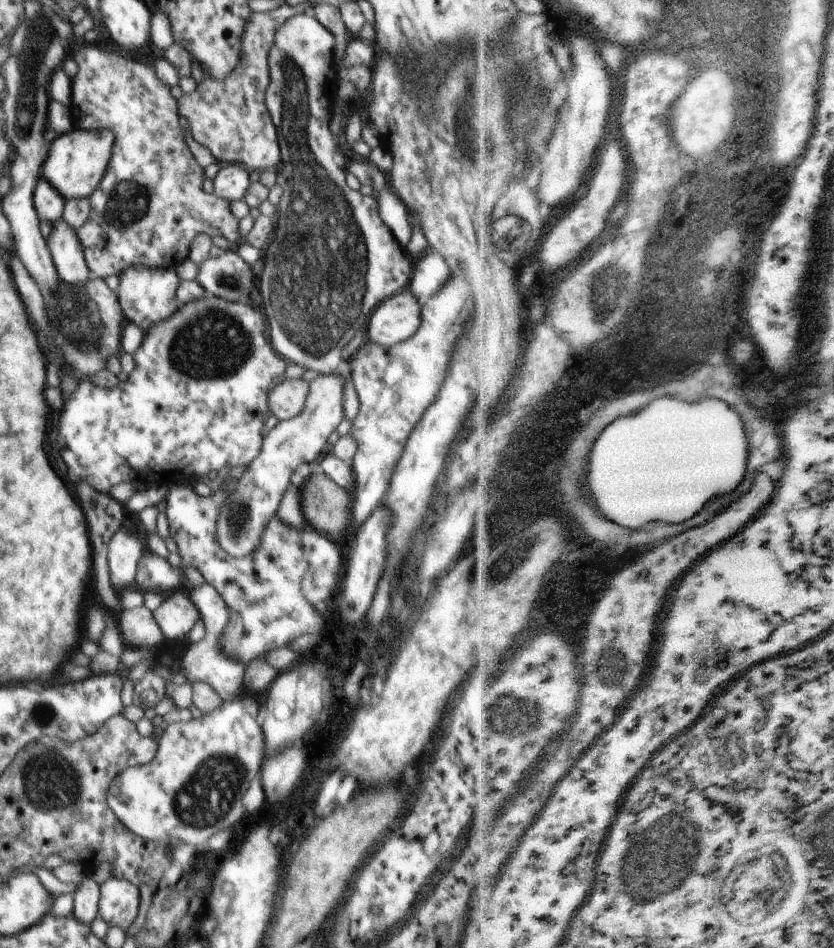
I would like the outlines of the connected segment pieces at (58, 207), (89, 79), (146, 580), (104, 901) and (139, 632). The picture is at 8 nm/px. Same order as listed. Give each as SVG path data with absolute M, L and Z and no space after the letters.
M41 176L34 188L34 208L39 220L46 220L52 225L63 218L65 199Z
M84 44L74 49L70 58L76 61L78 64L78 74L74 76L72 82L72 106L70 110L73 115L74 127L84 130L110 130L114 134L114 146L112 146L112 160L106 168L106 174L104 178L100 180L98 188L89 196L90 198L90 218L80 227L76 229L76 236L78 240L82 242L82 248L84 248L84 256L86 266L90 270L92 276L101 279L108 276L120 276L126 268L132 268L132 266L142 266L142 268L164 268L164 270L170 270L180 265L190 252L190 244L194 241L194 238L199 234L207 234L214 238L214 236L222 236L228 240L231 247L235 248L240 242L243 241L243 237L240 236L239 220L236 216L233 216L230 212L230 203L224 198L216 196L214 193L205 192L202 189L204 182L204 168L198 164L190 148L184 140L183 130L180 127L180 115L178 114L178 101L170 94L171 86L168 86L165 82L158 80L154 67L150 64L144 64L140 60L134 60L134 58L127 58L119 54L114 50L100 50L98 44Z
M150 549L143 550L135 576L135 582L142 592L156 590L170 594L184 584L185 570L173 568L165 558L154 554Z
M109 877L100 885L99 914L111 926L127 930L138 916L139 886L124 879Z
M144 605L133 609L122 609L119 631L122 632L123 642L135 650L150 650L158 647L158 644L165 640L156 618L151 610Z

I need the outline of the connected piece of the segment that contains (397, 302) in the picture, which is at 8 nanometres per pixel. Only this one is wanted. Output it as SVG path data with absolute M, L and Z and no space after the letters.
M406 290L385 300L372 311L368 321L368 341L390 348L416 334L422 322L422 306L414 294Z

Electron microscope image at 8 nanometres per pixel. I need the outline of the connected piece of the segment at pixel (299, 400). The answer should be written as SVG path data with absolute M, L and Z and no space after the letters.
M284 378L283 382L274 386L268 394L269 411L279 421L290 420L302 412L308 393L309 383L306 380Z

